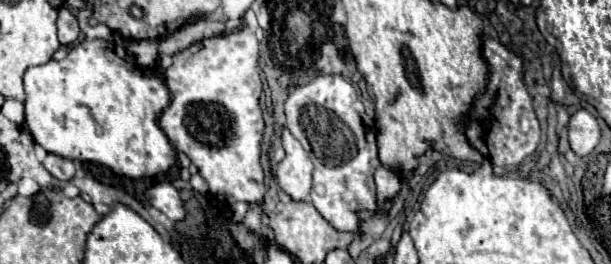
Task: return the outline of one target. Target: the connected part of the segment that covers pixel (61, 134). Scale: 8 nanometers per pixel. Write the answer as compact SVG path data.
M80 40L64 60L50 60L42 66L28 68L24 74L26 88L26 126L34 140L52 154L86 160L108 166L126 178L152 178L166 172L176 162L176 150L158 126L160 112L170 102L166 84L152 76L142 76L130 62L124 48L106 40Z

